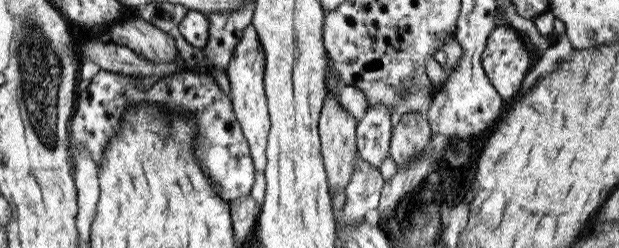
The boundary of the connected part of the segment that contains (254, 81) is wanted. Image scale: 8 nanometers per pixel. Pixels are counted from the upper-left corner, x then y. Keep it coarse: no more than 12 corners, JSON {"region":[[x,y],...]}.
{"region":[[242,32],[227,67],[229,96],[256,172],[267,164],[271,121],[265,51]]}

